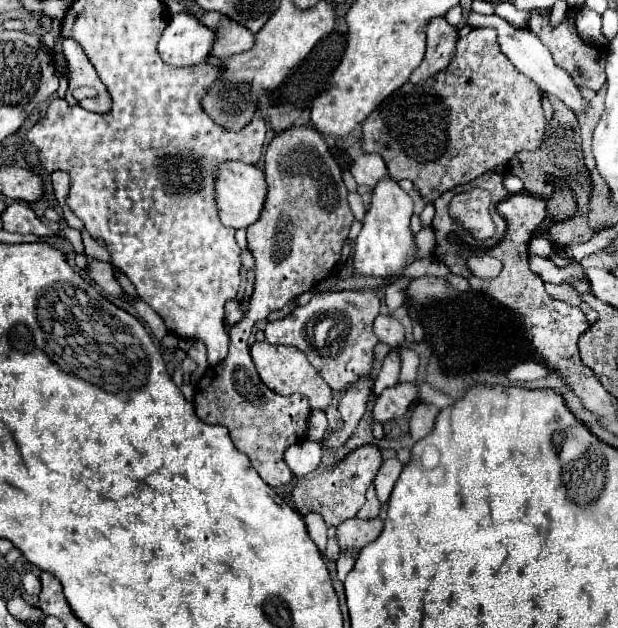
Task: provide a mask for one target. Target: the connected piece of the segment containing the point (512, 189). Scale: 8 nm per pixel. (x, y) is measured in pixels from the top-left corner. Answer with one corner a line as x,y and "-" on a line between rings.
504,172
502,178
504,178
504,188
506,188
510,194
526,192
526,190
524,190
524,184
522,184
522,180
520,180
518,176
514,176
514,174
510,174
510,172

